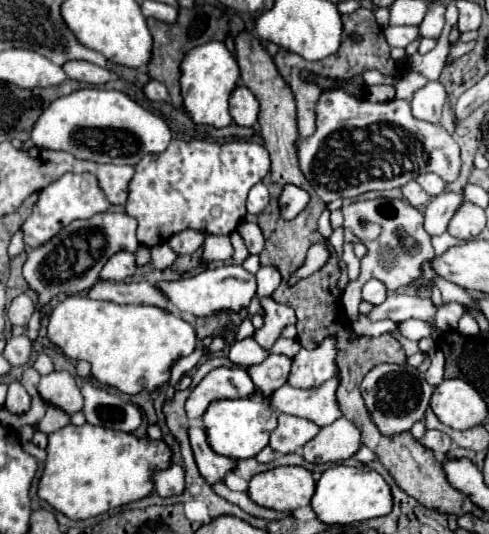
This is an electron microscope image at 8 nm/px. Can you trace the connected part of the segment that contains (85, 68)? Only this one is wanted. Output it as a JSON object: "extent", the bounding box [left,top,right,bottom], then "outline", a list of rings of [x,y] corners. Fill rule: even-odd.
{"extent":[62,60,110,84],"outline":[[[70,60],[62,66],[62,70],[66,72],[68,78],[86,82],[86,84],[106,84],[110,80],[110,72],[106,68],[100,68],[92,62],[84,62],[84,60]]]}

